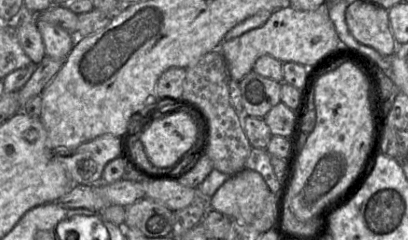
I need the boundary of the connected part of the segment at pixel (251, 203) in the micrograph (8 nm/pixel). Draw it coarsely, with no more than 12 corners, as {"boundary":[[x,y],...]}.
{"boundary":[[256,171],[229,176],[210,208],[251,224],[271,193]]}

